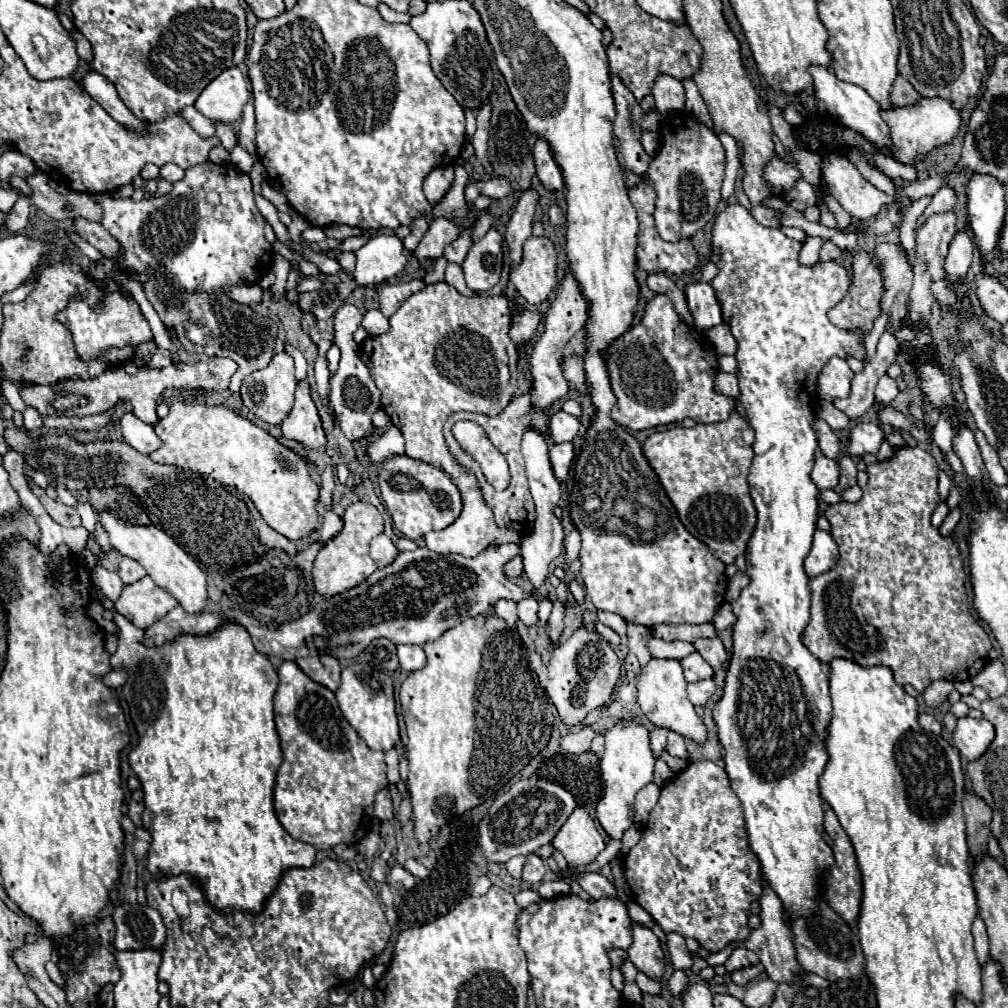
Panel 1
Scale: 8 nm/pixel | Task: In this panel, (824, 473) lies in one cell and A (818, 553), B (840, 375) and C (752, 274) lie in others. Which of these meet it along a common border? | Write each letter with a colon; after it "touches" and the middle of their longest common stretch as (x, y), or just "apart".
A: apart
B: apart
C: touches (811, 472)

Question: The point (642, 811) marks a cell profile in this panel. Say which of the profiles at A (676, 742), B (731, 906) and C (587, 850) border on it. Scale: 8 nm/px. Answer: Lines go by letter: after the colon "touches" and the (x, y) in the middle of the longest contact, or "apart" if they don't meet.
A: apart
B: touches (653, 808)
C: apart

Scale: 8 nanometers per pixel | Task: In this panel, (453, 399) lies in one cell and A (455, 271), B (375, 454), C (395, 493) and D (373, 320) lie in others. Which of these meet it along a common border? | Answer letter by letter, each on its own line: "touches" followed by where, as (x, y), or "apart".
A: touches (458, 291)
B: touches (402, 436)
C: touches (454, 484)
D: touches (385, 332)

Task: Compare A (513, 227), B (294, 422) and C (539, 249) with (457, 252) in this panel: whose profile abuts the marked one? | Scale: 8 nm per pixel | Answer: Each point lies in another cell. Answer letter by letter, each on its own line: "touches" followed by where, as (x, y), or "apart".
A: apart
B: apart
C: apart

